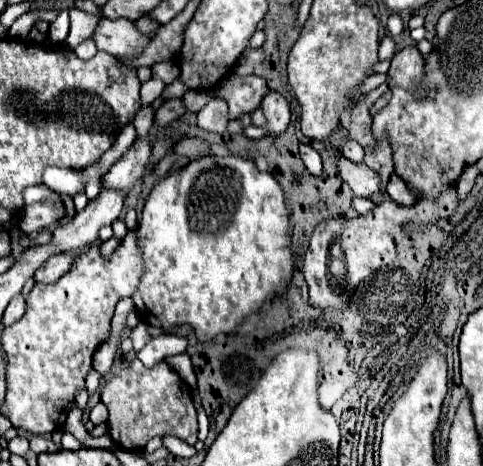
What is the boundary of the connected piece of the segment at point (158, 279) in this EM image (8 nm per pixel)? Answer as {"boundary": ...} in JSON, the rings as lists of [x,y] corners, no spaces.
{"boundary":[[[204,156],[200,160],[192,160],[188,166],[184,166],[182,170],[166,176],[164,180],[160,180],[150,196],[146,198],[144,204],[144,212],[142,212],[142,220],[138,224],[138,248],[142,252],[142,262],[144,262],[144,274],[140,278],[138,290],[132,296],[136,310],[140,314],[140,320],[152,326],[158,326],[162,330],[168,330],[172,326],[180,326],[180,324],[190,324],[196,332],[198,342],[210,342],[216,334],[224,332],[224,334],[232,334],[236,330],[236,326],[252,312],[256,312],[262,302],[272,294],[272,292],[284,292],[286,284],[292,276],[292,252],[290,252],[290,234],[288,234],[288,212],[284,206],[284,196],[282,196],[282,188],[276,182],[276,178],[270,172],[260,172],[256,168],[256,164],[250,158],[242,158],[242,156]]]}

